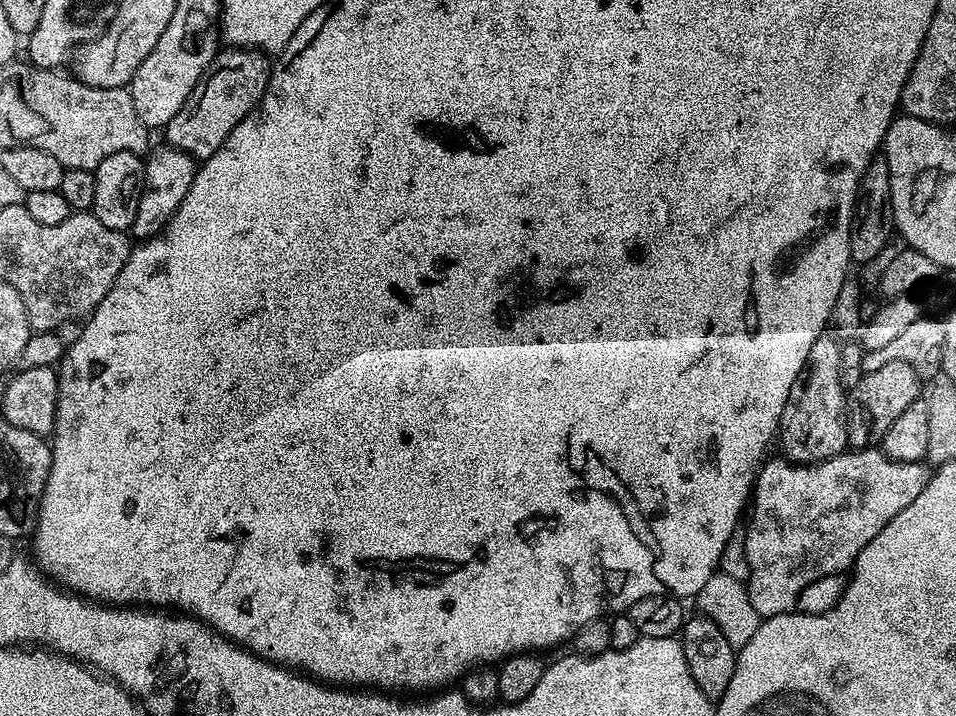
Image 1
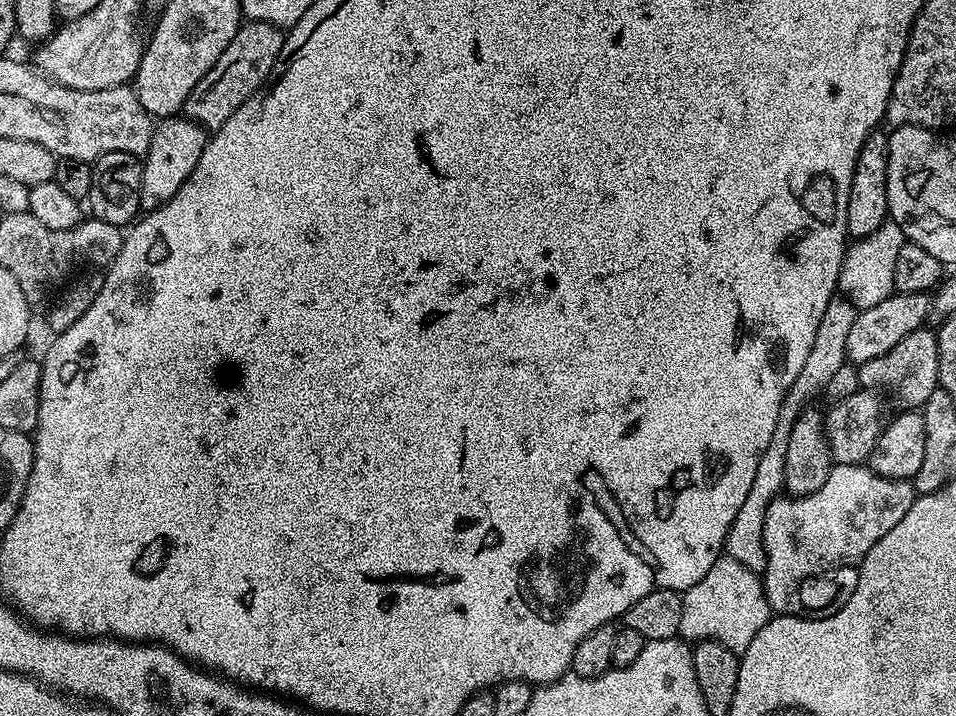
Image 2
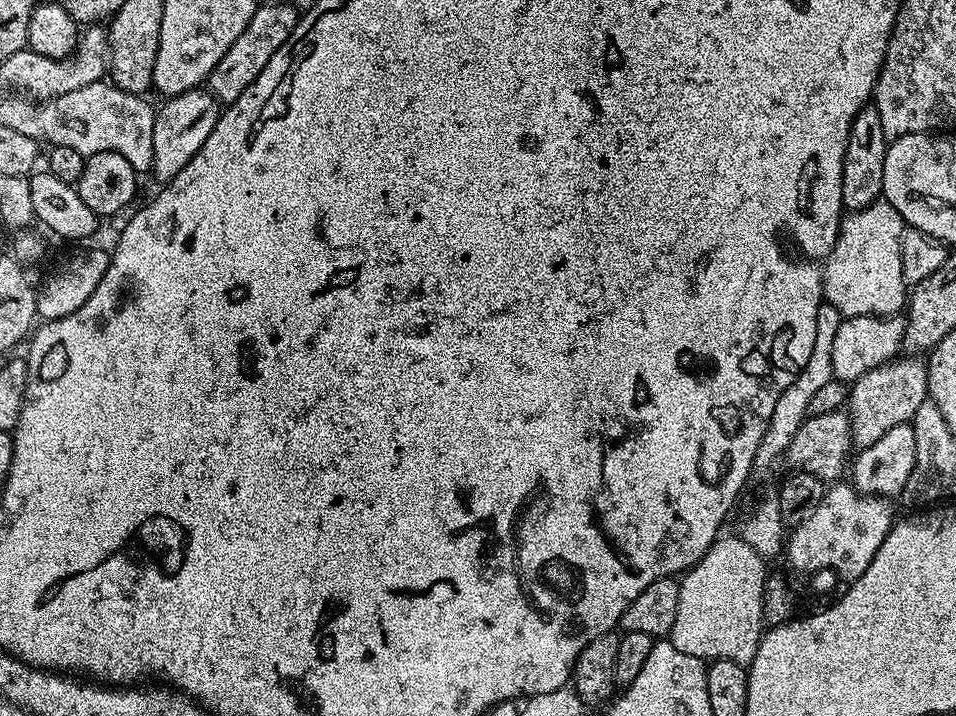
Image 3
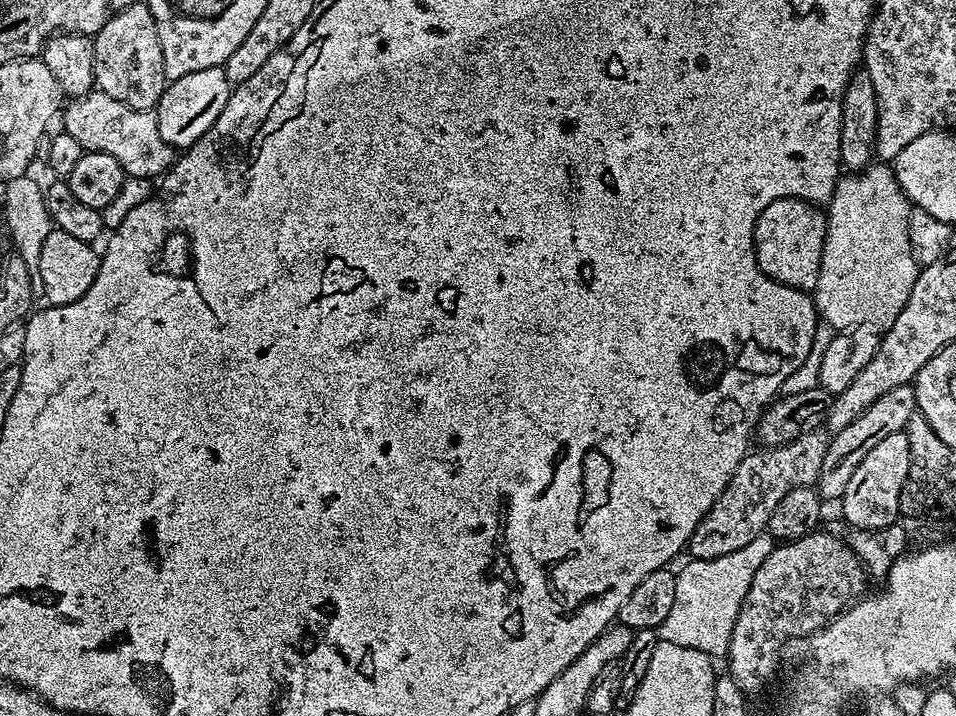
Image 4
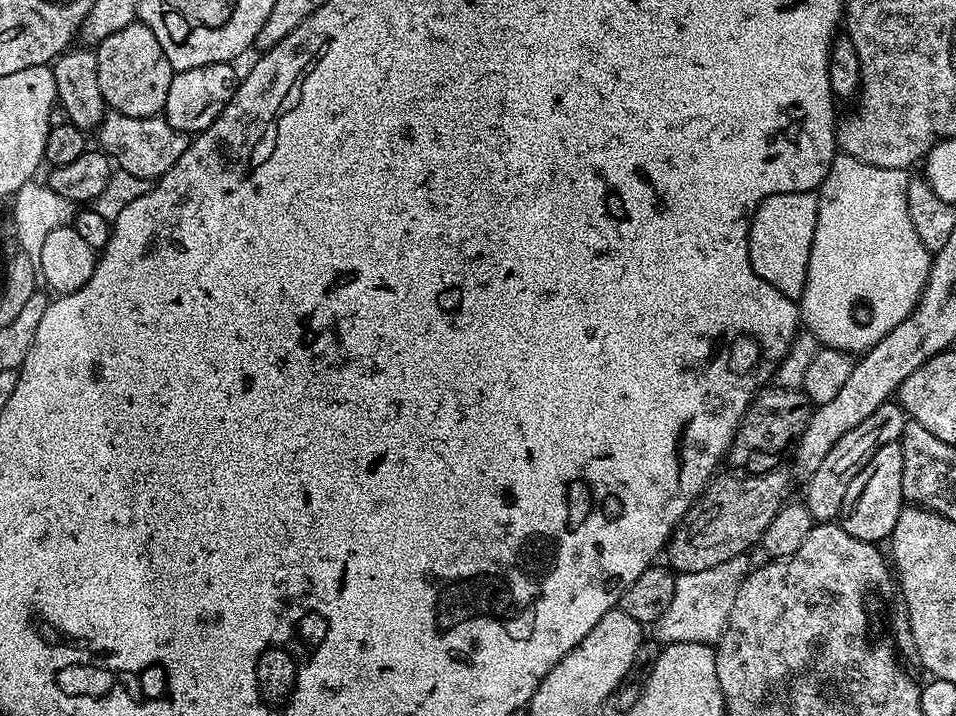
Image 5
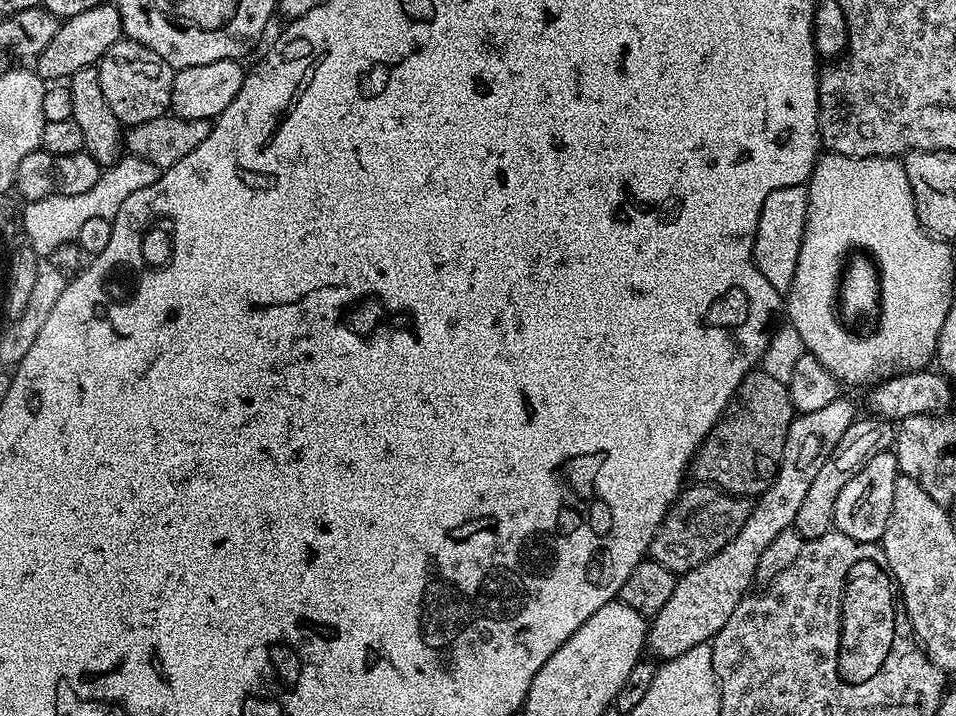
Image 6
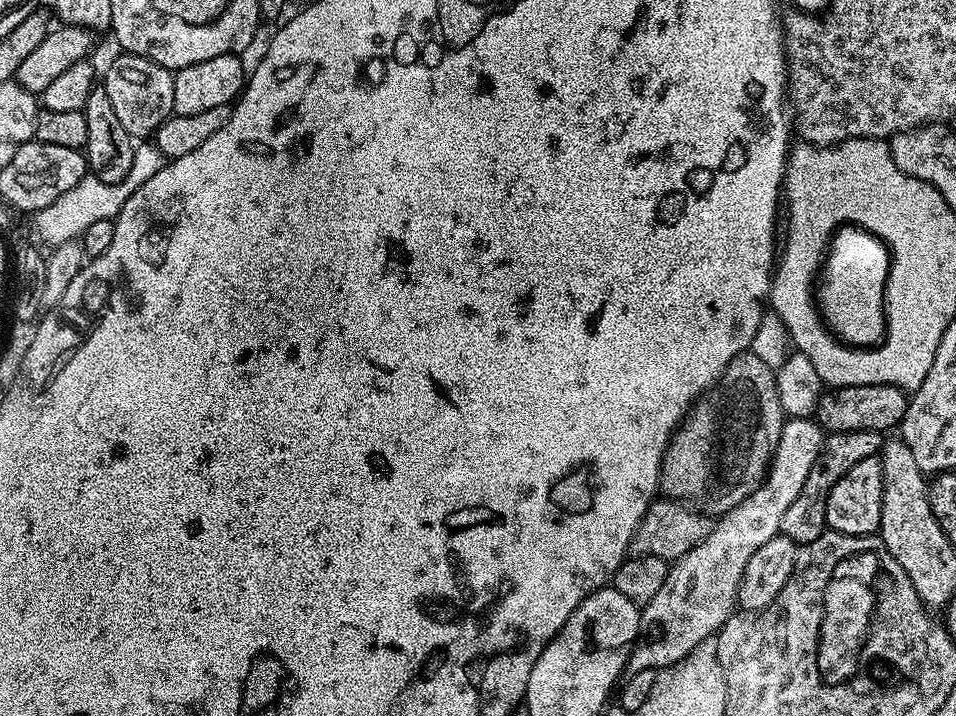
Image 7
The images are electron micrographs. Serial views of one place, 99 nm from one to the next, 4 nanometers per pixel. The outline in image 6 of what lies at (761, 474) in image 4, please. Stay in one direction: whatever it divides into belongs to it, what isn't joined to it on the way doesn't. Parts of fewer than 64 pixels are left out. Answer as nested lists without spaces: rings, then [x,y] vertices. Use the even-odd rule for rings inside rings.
[[[693,483],[685,487],[680,497],[672,503],[672,509],[664,516],[660,528],[654,534],[650,549],[651,559],[657,560],[666,570],[683,574],[694,566],[706,562],[726,542],[730,542],[742,530],[750,511],[750,504],[743,496],[731,496],[710,484]]]

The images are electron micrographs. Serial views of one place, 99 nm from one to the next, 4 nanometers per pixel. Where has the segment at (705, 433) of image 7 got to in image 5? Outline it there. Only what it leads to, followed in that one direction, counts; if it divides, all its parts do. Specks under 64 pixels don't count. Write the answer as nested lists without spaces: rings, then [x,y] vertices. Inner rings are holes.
[[[777,386],[761,387],[736,431],[736,439],[730,449],[731,455],[736,455],[740,464],[749,460],[752,463],[752,472],[771,472],[781,463],[780,455],[787,448],[789,451],[790,445],[802,435],[804,427],[808,425],[809,404],[810,401],[803,391]]]

